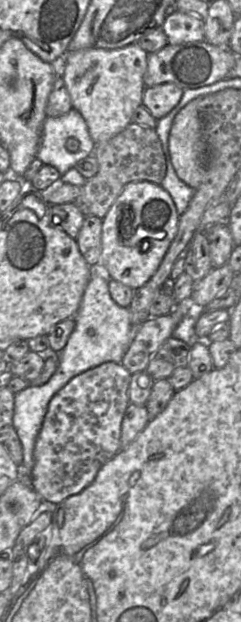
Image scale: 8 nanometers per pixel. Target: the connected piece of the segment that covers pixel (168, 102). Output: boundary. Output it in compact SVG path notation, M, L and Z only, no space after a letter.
M162 83L146 87L142 105L159 120L166 116L180 101L183 89L173 83Z

